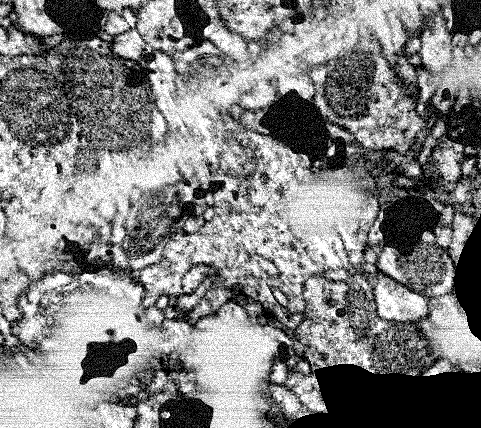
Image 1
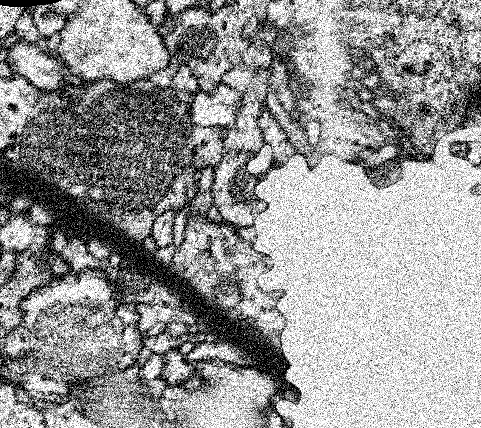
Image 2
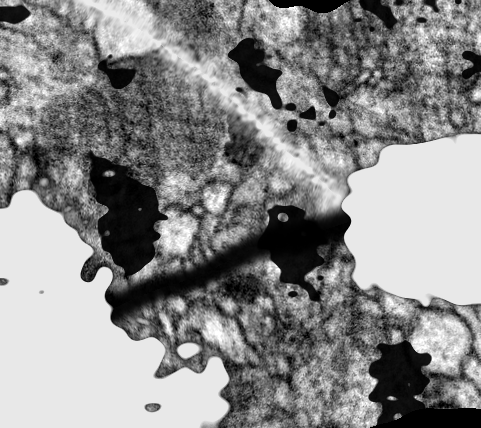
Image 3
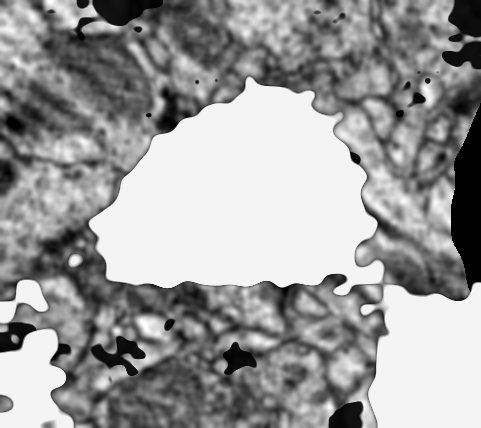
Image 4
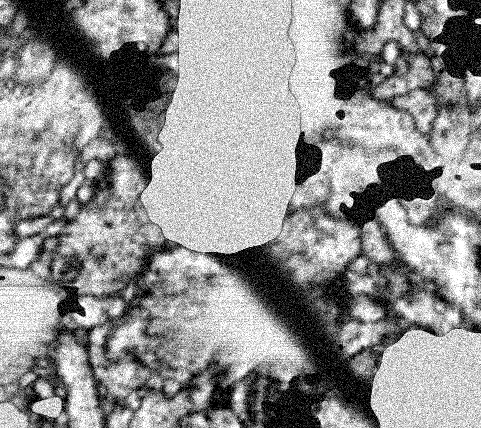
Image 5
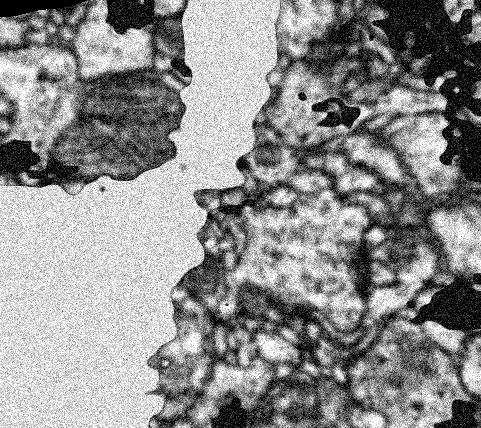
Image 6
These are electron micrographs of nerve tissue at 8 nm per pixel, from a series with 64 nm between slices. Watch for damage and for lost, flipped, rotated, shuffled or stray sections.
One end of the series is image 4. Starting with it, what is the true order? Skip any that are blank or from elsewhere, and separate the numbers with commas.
4, 5, 6, 3, 2, 1

